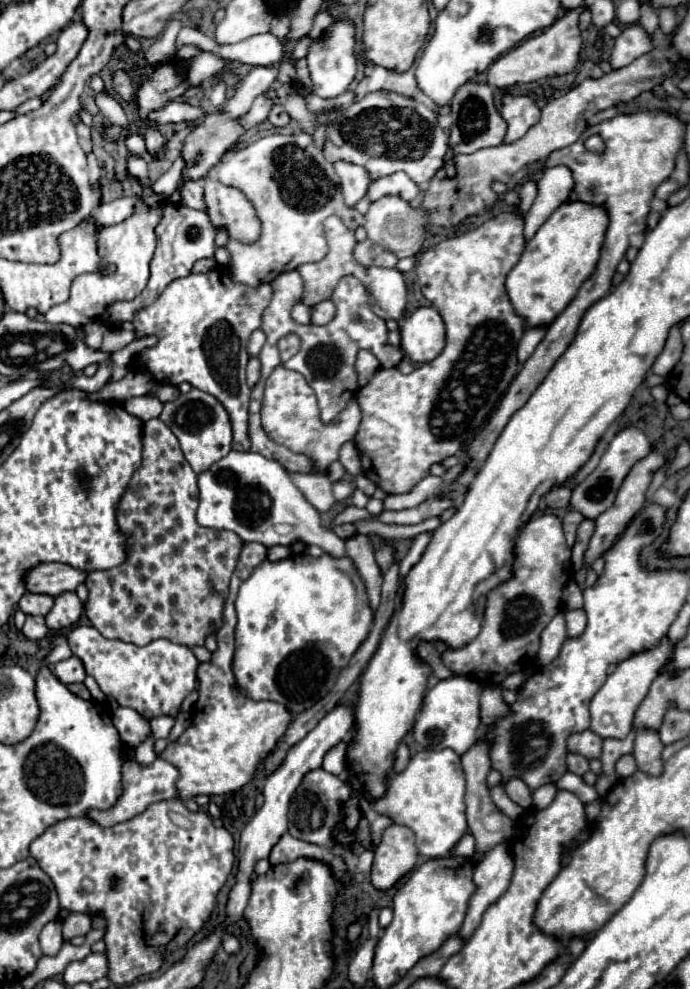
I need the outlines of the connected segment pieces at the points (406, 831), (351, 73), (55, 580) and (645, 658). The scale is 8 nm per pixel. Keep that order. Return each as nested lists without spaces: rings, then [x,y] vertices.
[[[391,823],[383,835],[381,843],[375,851],[373,867],[371,867],[371,883],[387,891],[391,889],[403,875],[407,875],[417,865],[417,847],[413,831],[405,825]]]
[[[341,21],[341,23],[331,25],[327,41],[315,41],[309,47],[307,59],[309,59],[311,79],[315,83],[315,95],[323,99],[331,99],[347,91],[347,87],[357,75],[357,59],[355,59],[353,49],[355,49],[355,27],[351,21]]]
[[[45,563],[35,565],[25,575],[25,589],[31,593],[45,593],[57,597],[65,591],[75,591],[79,583],[83,583],[87,573],[73,569],[65,563]]]
[[[663,639],[655,649],[637,653],[627,661],[619,663],[617,669],[607,677],[603,687],[591,699],[591,731],[597,733],[601,739],[625,739],[633,725],[633,715],[639,703],[645,699],[651,681],[661,673],[663,665],[671,657],[671,643]]]

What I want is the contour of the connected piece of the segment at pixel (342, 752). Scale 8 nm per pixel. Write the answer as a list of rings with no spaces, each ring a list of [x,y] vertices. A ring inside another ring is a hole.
[[[341,741],[339,745],[335,745],[323,759],[323,769],[345,779],[347,777],[347,771],[349,771],[349,763],[347,763],[347,749],[349,749],[349,743],[347,741]]]

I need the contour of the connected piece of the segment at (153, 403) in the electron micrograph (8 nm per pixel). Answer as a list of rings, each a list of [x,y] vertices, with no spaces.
[[[131,397],[131,399],[123,401],[121,407],[129,415],[133,415],[133,417],[137,417],[141,421],[147,421],[147,419],[153,419],[153,417],[157,417],[161,413],[163,403],[159,399],[155,399],[155,397]]]

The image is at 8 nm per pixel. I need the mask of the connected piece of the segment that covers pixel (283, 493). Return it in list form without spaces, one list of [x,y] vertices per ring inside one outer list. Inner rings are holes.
[[[229,451],[221,461],[199,473],[199,511],[197,521],[203,527],[227,529],[245,543],[261,543],[265,547],[291,545],[303,541],[319,545],[331,557],[347,557],[345,541],[331,529],[321,527],[317,509],[295,487],[289,473],[273,459],[253,451]]]

